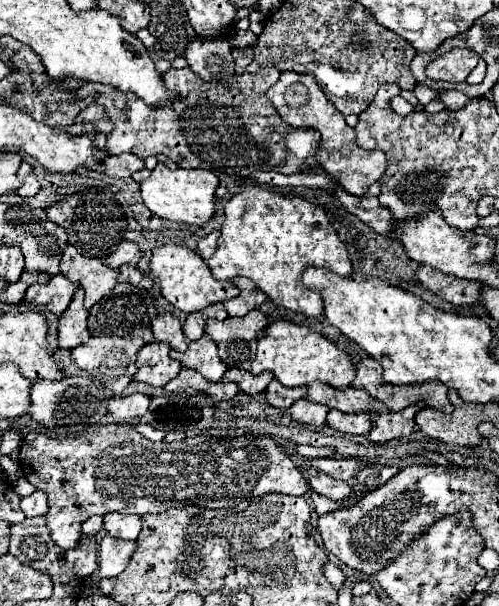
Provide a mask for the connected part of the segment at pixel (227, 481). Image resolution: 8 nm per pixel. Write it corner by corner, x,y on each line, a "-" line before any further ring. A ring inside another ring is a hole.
105,425
99,431
73,437
73,439
51,439
43,433
27,433
19,449
19,465
23,475
49,499
47,527
55,545
61,549
75,549
83,537
81,525
89,517
105,515
113,511
145,515
161,513
171,507
199,505
209,509
223,509
237,505
247,497
259,497
265,493
285,493
285,495
313,495
307,487
303,475
293,465
287,451
269,437
243,435
243,437
211,437
197,435
183,441
149,441
135,431
133,425

